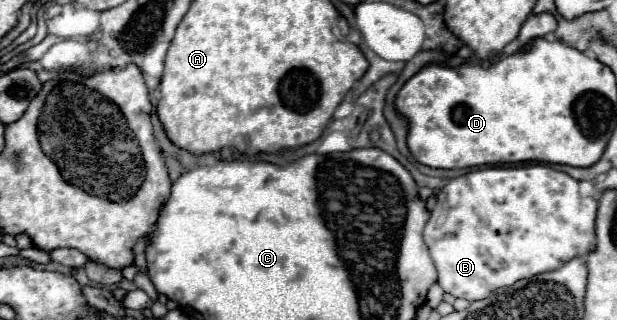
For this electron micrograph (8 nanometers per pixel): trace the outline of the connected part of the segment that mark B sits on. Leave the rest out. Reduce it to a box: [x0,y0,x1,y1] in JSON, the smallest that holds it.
[424,164,598,302]

